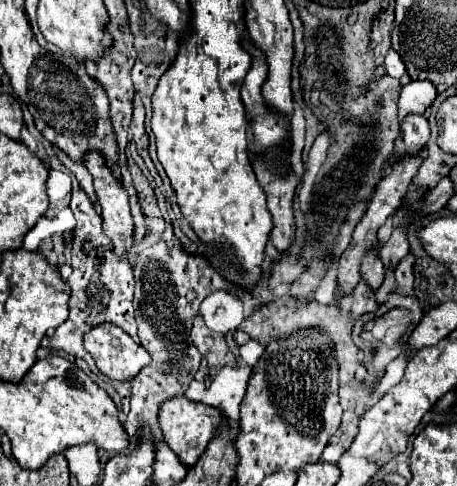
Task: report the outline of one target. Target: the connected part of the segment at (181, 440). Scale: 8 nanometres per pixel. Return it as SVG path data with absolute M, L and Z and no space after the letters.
M173 397L161 405L159 423L161 423L161 431L163 431L163 437L165 437L165 443L169 445L169 449L181 459L181 463L185 467L193 467L197 463L199 455L205 451L207 443L213 439L217 425L221 423L221 413L215 407L195 403L185 397Z

